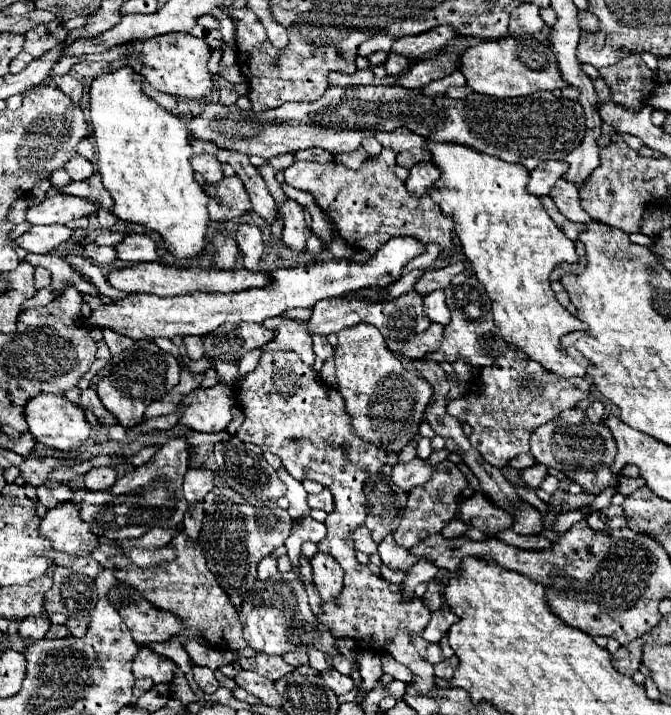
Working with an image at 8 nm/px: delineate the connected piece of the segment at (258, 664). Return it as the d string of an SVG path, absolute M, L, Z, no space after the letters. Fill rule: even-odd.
M256 653L250 659L248 657L240 657L238 663L240 663L242 669L254 671L254 673L258 673L258 675L270 679L270 681L276 681L276 679L288 675L294 669L292 665L284 663L282 657L278 657L278 655L264 655L264 653Z

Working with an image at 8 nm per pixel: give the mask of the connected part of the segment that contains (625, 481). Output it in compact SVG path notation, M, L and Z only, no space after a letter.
M620 477L620 483L618 483L618 491L622 493L622 495L630 495L630 493L634 493L636 489L640 489L644 485L644 481L642 479L632 479L632 477Z

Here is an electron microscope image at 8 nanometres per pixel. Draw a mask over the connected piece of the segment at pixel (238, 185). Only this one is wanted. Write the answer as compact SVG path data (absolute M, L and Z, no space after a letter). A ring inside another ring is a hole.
M224 177L220 183L206 187L210 193L210 219L212 221L230 221L234 217L240 217L248 211L252 211L252 203L250 197L246 195L244 183L240 181L240 177ZM218 197L220 197L220 205L218 205Z

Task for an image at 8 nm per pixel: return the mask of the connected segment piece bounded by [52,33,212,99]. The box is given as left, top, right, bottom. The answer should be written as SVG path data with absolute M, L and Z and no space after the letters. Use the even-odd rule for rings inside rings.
M168 33L168 35L160 35L160 37L152 37L152 39L142 39L142 41L132 41L132 43L124 43L124 45L116 45L114 49L102 53L102 55L88 55L88 57L62 57L54 69L52 69L52 77L56 75L64 75L72 69L72 65L82 63L82 61L106 61L106 63L114 63L122 57L130 57L130 61L126 63L128 67L132 67L136 73L140 73L154 89L174 95L174 97L182 97L182 99L202 99L212 91L212 75L206 69L206 63L210 59L210 47L198 39L192 37L190 33Z

